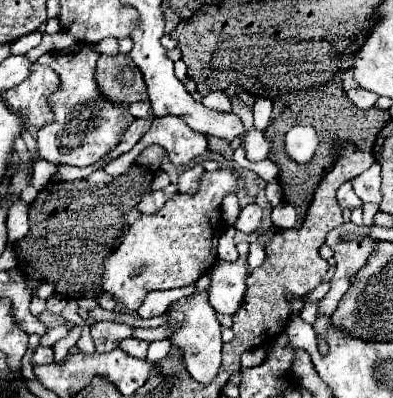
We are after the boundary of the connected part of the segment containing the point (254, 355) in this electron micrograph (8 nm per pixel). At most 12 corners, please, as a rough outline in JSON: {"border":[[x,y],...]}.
{"border":[[264,347],[246,351],[241,356],[241,366],[251,368],[264,360]]}

